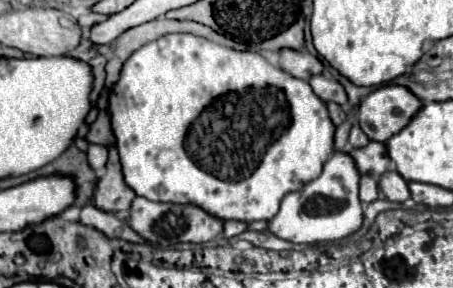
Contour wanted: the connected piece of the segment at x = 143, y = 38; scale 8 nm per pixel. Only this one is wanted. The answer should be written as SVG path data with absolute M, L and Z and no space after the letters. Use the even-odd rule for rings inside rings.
M157 17L149 23L143 23L143 25L137 25L137 27L131 27L127 29L125 33L121 33L117 37L117 41L111 43L111 49L113 49L113 57L107 61L105 65L105 73L107 73L107 87L111 89L117 79L119 79L119 71L121 71L121 65L127 61L127 57L139 49L141 45L149 43L149 41L155 41L157 37L163 37L167 33L193 33L193 35L199 35L199 37L205 37L205 39L211 39L215 43L225 43L229 45L229 41L215 33L213 29L209 29L207 25L201 25L201 23L195 23L195 21L173 21L173 19L165 19L165 17Z

